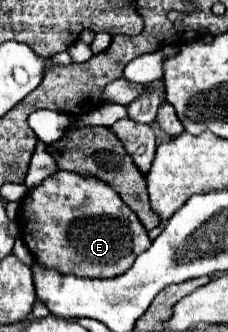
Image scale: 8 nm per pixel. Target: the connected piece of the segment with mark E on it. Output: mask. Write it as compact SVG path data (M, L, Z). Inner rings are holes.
M57 171L21 199L19 227L39 263L77 277L117 277L151 247L147 229L105 181L69 171Z

